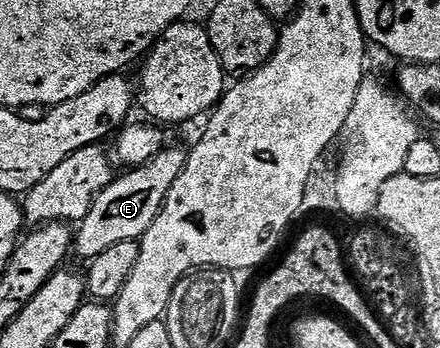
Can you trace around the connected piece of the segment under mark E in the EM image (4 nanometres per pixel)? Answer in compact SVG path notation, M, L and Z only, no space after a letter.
M170 146L162 149L151 161L142 167L126 170L125 175L118 174L97 200L91 205L87 217L82 219L75 231L75 255L84 261L91 261L103 253L103 249L111 249L111 245L119 245L119 241L137 241L151 229L161 206L167 201L167 193L171 185L183 173L186 152Z

